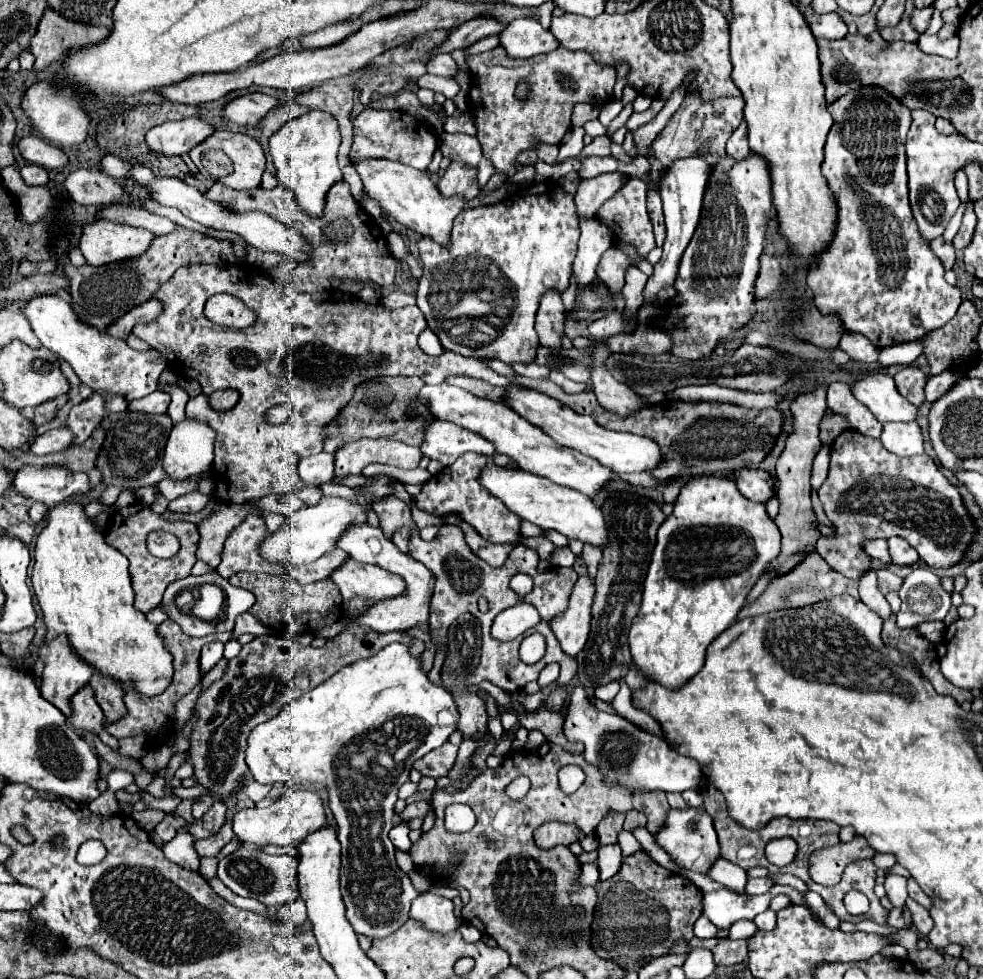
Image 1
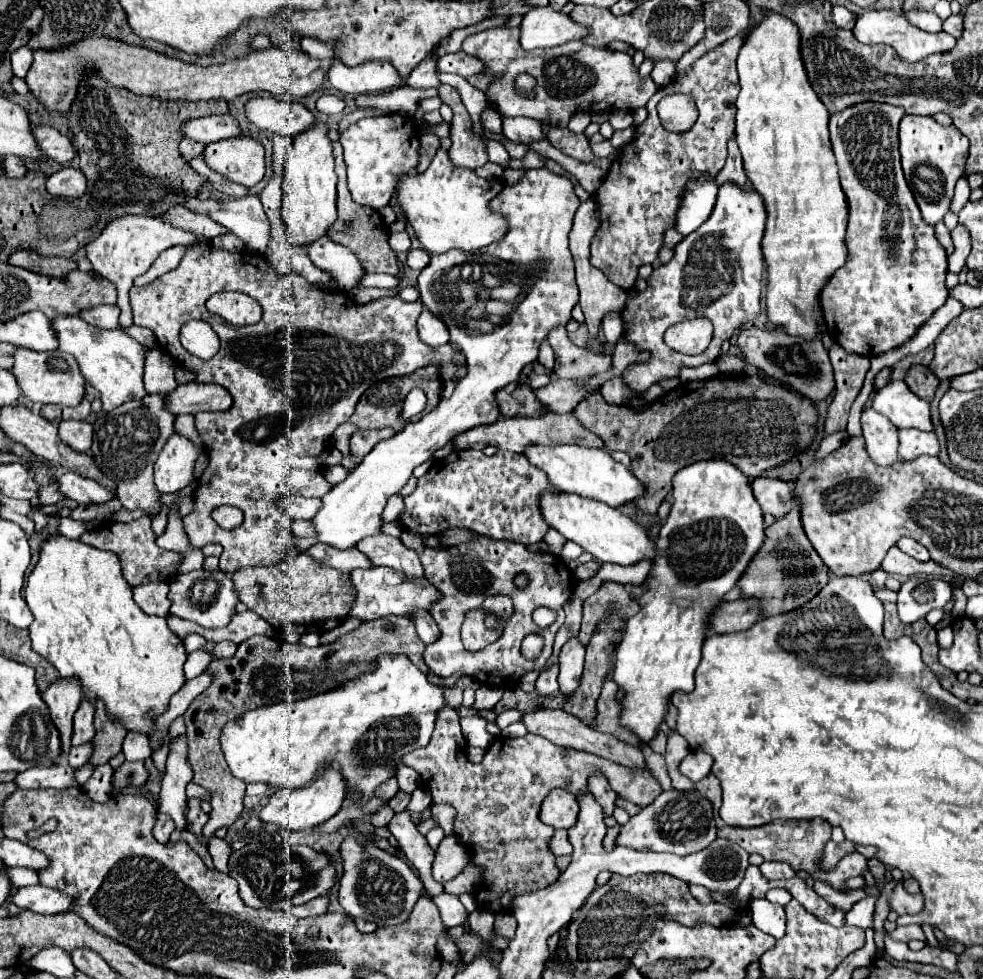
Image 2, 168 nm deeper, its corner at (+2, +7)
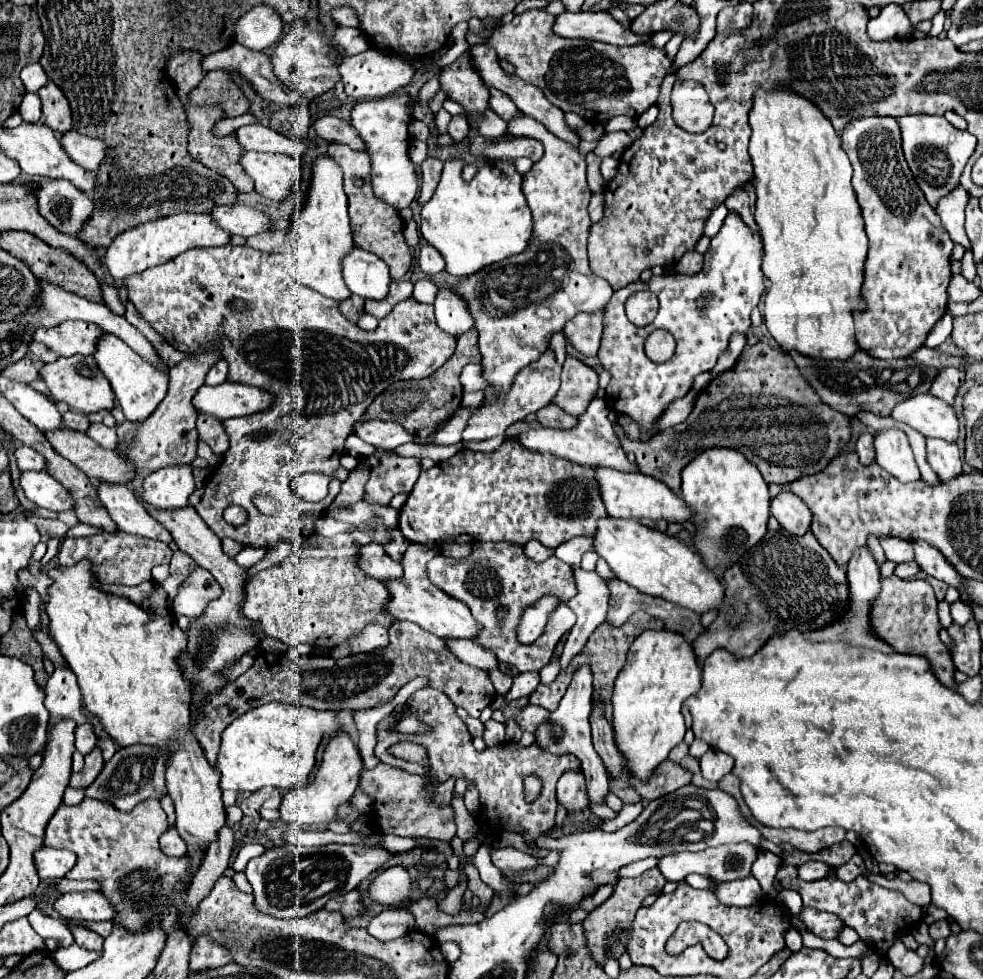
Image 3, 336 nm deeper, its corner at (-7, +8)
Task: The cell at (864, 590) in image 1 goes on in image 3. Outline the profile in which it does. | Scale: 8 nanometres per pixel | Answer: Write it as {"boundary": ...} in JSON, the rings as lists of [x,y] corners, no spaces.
{"boundary":[[[902,563],[902,565],[896,565],[894,575],[900,579],[908,579],[908,577],[914,577],[918,571],[920,571],[920,567],[916,563]]]}

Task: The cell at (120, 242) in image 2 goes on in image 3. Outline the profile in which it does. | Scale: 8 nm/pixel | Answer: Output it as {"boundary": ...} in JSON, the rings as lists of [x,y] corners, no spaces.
{"boundary":[[[196,213],[168,215],[162,219],[154,219],[150,223],[130,227],[124,233],[116,235],[104,253],[104,267],[114,277],[116,283],[122,283],[126,277],[142,273],[160,263],[166,263],[192,247],[220,247],[226,245],[228,239],[230,235],[220,227],[216,227],[208,215],[196,215]]]}

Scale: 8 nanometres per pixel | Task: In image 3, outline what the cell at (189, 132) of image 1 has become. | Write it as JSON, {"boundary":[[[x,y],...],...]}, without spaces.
{"boundary":[[[252,123],[252,125],[244,125],[238,127],[236,131],[232,131],[232,135],[236,137],[238,145],[242,149],[252,149],[252,151],[268,151],[268,153],[286,153],[290,157],[300,159],[306,153],[306,145],[298,139],[288,139],[276,131],[272,131],[270,127]]]}

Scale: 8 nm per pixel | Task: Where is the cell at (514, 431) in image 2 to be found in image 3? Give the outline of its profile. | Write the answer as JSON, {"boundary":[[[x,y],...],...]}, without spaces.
{"boundary":[[[594,399],[584,413],[578,415],[576,425],[572,429],[550,429],[550,427],[536,427],[536,429],[528,429],[526,433],[522,433],[520,437],[516,437],[516,441],[526,447],[528,451],[534,453],[550,453],[580,465],[606,465],[606,467],[614,467],[620,471],[638,471],[636,465],[628,463],[622,445],[618,443],[618,437],[614,435],[612,423],[608,419],[610,407],[606,401],[602,399]]]}

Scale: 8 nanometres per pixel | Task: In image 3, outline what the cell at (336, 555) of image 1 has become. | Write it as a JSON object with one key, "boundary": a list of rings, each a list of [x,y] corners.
{"boundary":[[[364,545],[364,547],[360,547],[360,553],[358,553],[358,567],[366,573],[366,575],[370,575],[370,577],[374,577],[374,579],[378,579],[378,581],[382,581],[382,579],[392,579],[392,577],[398,577],[398,575],[402,575],[402,565],[398,563],[398,561],[394,561],[382,547],[378,547],[378,545]]]}

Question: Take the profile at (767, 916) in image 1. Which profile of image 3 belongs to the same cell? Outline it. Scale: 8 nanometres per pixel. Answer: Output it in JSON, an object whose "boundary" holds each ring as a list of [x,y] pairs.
{"boundary":[[[792,923],[788,925],[788,929],[784,931],[784,939],[786,939],[786,947],[790,951],[798,951],[802,947],[802,933],[800,929],[796,929]]]}

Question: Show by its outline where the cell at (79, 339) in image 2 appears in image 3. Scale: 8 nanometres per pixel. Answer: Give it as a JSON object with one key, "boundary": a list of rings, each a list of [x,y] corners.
{"boundary":[[[112,333],[100,335],[94,359],[98,363],[98,369],[110,381],[114,397],[128,421],[146,419],[146,415],[150,415],[150,411],[154,411],[154,407],[158,407],[158,403],[164,399],[168,389],[168,375],[156,371],[150,363],[146,363],[138,353],[134,353],[122,339],[114,337]]]}

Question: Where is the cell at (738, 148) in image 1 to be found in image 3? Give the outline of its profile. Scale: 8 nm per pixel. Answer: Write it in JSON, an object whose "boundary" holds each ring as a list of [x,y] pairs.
{"boundary":[[[754,181],[752,183],[744,183],[742,187],[738,187],[734,191],[734,195],[726,197],[726,207],[728,211],[738,211],[742,215],[742,219],[752,227],[754,221],[754,203],[756,203],[756,193],[754,193]]]}

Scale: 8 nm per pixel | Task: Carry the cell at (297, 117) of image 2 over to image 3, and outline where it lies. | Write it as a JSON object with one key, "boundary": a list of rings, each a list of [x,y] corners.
{"boundary":[[[320,117],[314,121],[314,131],[318,137],[326,141],[340,141],[340,143],[350,143],[350,147],[362,149],[362,139],[354,135],[354,129],[350,123],[338,119],[338,117]]]}

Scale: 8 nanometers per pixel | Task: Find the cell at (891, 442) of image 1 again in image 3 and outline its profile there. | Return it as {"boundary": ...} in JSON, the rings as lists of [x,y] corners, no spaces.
{"boundary":[[[926,437],[926,461],[944,481],[962,473],[962,461],[956,443]]]}

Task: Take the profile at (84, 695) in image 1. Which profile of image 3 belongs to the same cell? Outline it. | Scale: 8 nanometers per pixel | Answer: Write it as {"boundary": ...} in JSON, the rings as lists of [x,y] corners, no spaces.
{"boundary":[[[82,723],[80,727],[76,727],[76,749],[82,755],[88,755],[96,745],[96,735],[94,735],[94,727],[90,723]]]}

